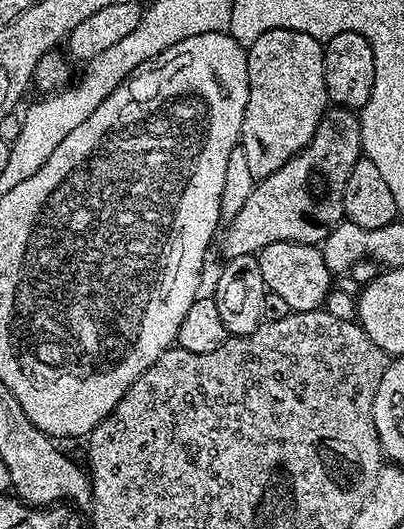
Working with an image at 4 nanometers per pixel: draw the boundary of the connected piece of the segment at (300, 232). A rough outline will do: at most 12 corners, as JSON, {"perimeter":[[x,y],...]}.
{"perimeter":[[329,108],[313,139],[228,219],[226,259],[324,243],[345,218],[361,120]]}

